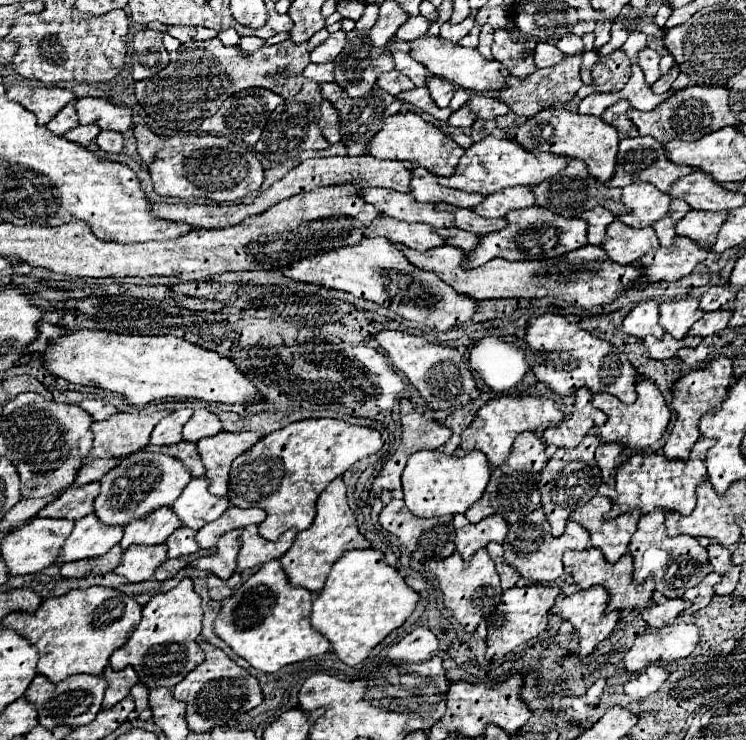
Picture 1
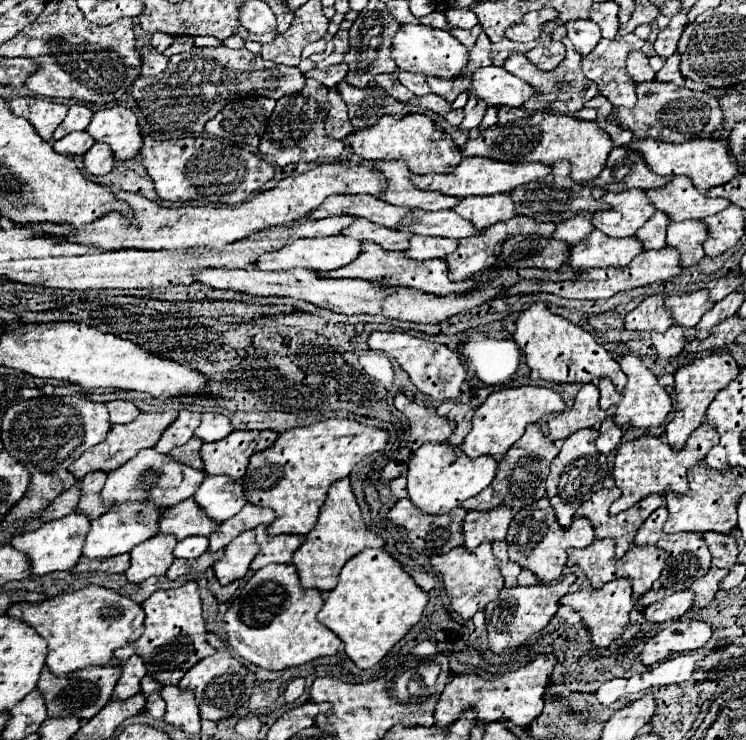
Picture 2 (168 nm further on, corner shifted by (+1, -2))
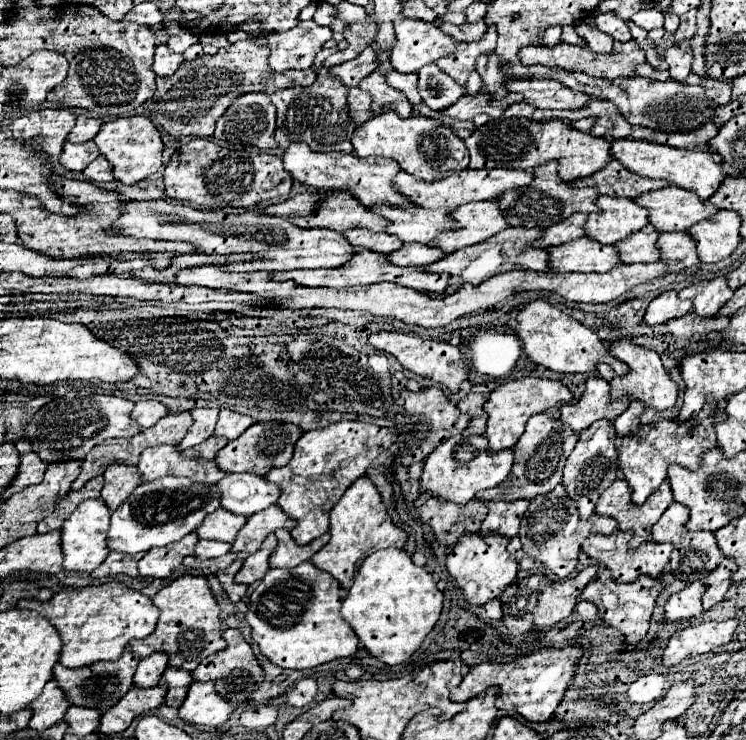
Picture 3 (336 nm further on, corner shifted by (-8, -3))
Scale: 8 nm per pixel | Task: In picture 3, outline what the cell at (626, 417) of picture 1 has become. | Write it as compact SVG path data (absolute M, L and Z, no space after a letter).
M616 341L610 347L610 353L624 361L630 367L630 373L624 377L618 377L612 369L608 369L608 365L598 365L598 373L610 383L610 393L612 399L620 399L622 395L628 395L630 399L638 399L640 403L644 403L646 407L652 407L656 411L668 411L676 405L676 397L678 397L678 385L668 377L668 373L662 367L660 355L652 349L644 349L638 345L632 345L628 341Z

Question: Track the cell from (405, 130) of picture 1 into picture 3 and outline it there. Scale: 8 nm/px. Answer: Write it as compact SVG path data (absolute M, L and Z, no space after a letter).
M388 111L368 119L352 135L352 145L358 157L390 157L400 163L400 167L422 181L444 179L454 171L468 167L468 151L464 141L454 135L450 127L438 125L428 117L408 117L402 119L396 111Z

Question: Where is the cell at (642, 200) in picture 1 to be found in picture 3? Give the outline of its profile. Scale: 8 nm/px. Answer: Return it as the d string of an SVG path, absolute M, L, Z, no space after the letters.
M602 195L596 205L600 211L588 215L586 235L600 243L614 245L648 225L648 209L632 199Z

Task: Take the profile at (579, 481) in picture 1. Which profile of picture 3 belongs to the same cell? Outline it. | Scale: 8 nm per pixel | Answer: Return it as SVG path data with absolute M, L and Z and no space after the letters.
M598 421L592 423L588 429L584 429L578 435L578 443L572 451L572 455L566 459L564 465L564 479L562 485L566 487L566 493L572 501L578 503L580 519L588 519L594 513L594 505L602 491L606 491L616 481L616 469L618 469L618 453L614 447L616 431L612 421Z

